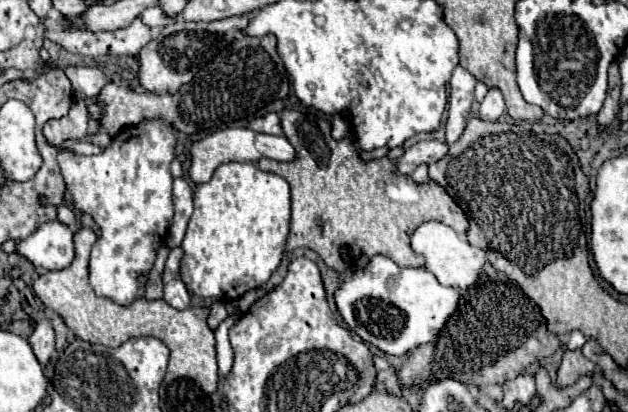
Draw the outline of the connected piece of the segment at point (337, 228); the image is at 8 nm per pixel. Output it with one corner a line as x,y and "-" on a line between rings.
284,109
282,129
294,145
298,159
292,163
278,163
260,159
258,167
266,173
278,173
290,183
290,233
280,265
280,275
272,275
266,291
272,291
287,273
288,253
296,248
316,251
330,269
346,277
354,269
364,269
374,255
386,255
402,267
424,267
422,257
410,245
410,233
426,221
440,221
450,225
456,233
468,231
468,217
462,207
436,181
416,183
408,175
396,175
396,163
388,157
364,163
354,143
346,137
334,141
330,135
330,121
324,117

